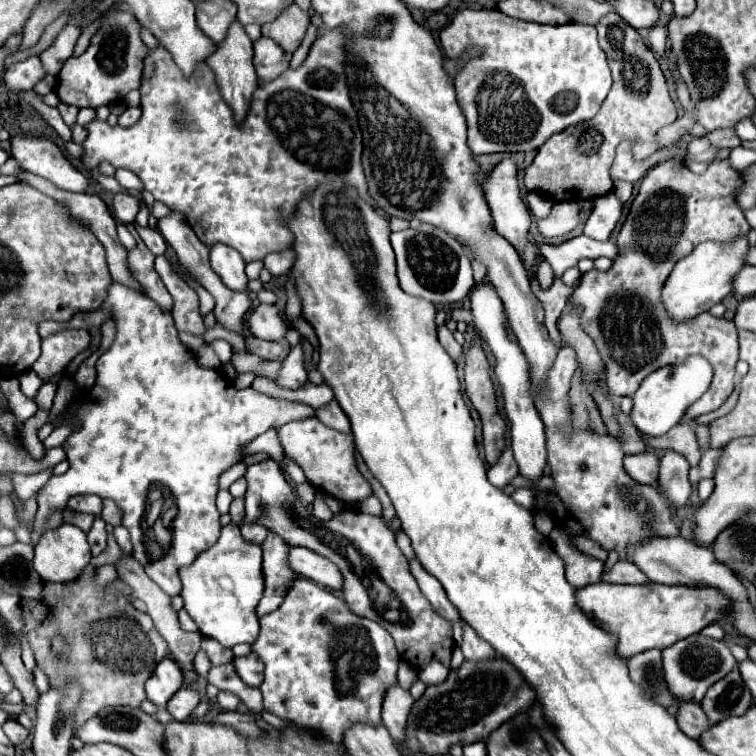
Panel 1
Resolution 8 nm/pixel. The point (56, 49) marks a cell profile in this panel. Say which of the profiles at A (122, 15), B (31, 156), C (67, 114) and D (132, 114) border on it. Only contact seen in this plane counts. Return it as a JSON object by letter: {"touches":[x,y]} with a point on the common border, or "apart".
{"A":{"touches":[62,65]},"B":"apart","C":"apart","D":"apart"}

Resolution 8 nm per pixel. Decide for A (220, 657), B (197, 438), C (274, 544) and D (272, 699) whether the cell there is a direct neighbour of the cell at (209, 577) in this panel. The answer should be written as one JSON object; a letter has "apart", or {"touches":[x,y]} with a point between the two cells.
{"A":{"touches":[217,642]},"B":{"touches":[195,559]},"C":{"touches":[264,581]},"D":{"touches":[258,632]}}

